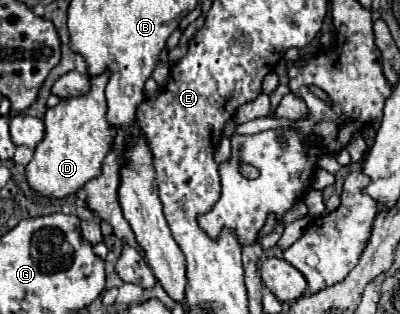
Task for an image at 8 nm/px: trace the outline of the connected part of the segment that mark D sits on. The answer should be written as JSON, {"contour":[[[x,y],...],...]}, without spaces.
{"contour":[[[106,69],[104,73],[90,77],[88,93],[72,99],[62,99],[56,107],[46,111],[46,135],[34,149],[34,159],[26,165],[28,185],[36,193],[60,199],[70,193],[76,193],[86,181],[100,175],[102,161],[112,149],[112,141],[116,137],[116,127],[112,127],[106,119],[104,87],[108,79],[110,71]]]}

